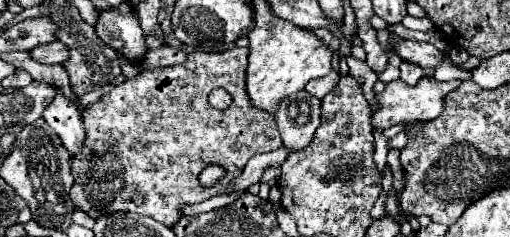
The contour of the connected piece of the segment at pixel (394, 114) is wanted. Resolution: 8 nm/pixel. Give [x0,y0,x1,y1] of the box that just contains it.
[373,76,461,128]

